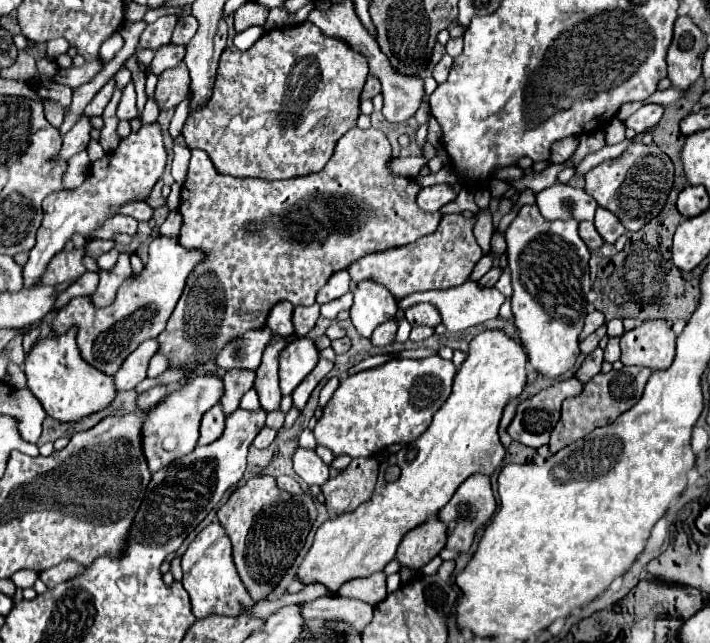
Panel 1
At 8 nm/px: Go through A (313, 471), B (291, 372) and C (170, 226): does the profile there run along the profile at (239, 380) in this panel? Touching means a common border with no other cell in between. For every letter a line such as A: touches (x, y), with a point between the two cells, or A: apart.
A: apart
B: apart
C: apart

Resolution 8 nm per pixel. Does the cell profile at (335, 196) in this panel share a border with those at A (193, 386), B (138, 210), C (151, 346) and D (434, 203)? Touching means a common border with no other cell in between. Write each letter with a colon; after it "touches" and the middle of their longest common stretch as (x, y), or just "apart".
A: touches (206, 372)
B: apart
C: touches (158, 345)
D: touches (420, 207)

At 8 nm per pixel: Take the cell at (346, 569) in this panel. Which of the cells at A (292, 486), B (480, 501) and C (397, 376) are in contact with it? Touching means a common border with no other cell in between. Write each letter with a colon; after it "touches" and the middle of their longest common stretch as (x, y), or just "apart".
A: apart
B: touches (459, 486)
C: touches (436, 411)

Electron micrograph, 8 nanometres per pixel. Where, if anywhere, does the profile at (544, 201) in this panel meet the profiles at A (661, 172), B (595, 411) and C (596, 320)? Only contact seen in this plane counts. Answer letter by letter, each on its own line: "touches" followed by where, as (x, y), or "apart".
A: touches (590, 195)
B: apart
C: apart

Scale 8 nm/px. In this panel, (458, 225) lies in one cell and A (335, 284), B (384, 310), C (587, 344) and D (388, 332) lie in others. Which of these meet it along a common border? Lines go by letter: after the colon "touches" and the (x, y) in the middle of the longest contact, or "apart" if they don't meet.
A: touches (350, 276)
B: touches (378, 283)
C: apart
D: apart

